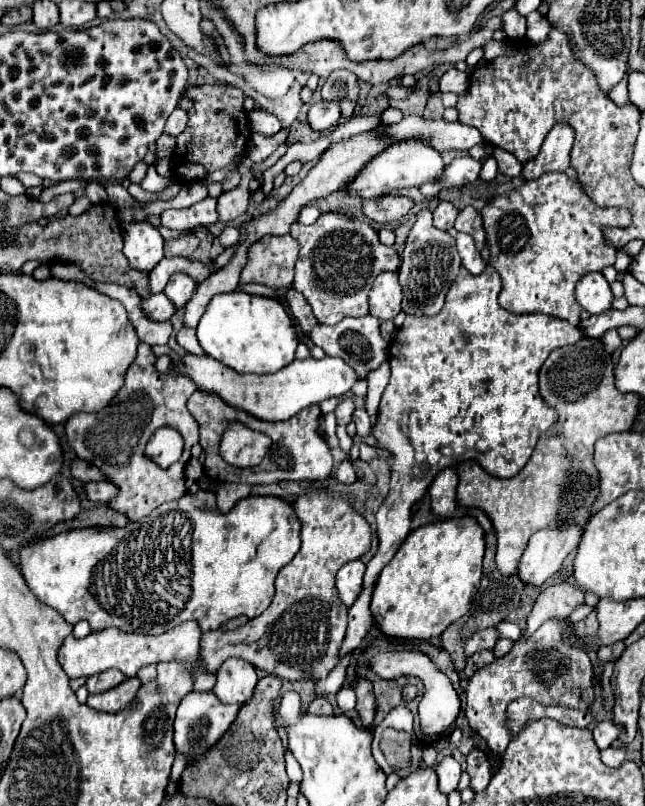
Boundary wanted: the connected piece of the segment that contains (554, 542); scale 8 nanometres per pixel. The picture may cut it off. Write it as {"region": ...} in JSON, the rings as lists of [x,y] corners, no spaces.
{"region":[[[571,522],[565,528],[557,530],[537,530],[523,552],[519,564],[519,578],[525,584],[541,586],[551,578],[563,564],[563,560],[577,548],[581,538],[581,528]]]}

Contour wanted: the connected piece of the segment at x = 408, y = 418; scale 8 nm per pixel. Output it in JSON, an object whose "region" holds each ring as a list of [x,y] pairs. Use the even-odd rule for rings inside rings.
{"region":[[[461,266],[459,270],[459,276],[455,278],[455,282],[451,284],[449,292],[447,292],[447,300],[445,300],[445,308],[443,312],[439,312],[437,316],[407,316],[403,326],[397,330],[393,342],[391,342],[391,350],[389,350],[389,362],[391,362],[391,380],[389,380],[389,386],[385,388],[383,392],[383,398],[381,398],[381,408],[379,408],[379,424],[373,428],[373,436],[377,438],[377,446],[379,448],[387,448],[395,454],[395,462],[391,464],[391,490],[389,490],[389,496],[387,500],[383,502],[383,506],[379,508],[377,512],[377,538],[379,538],[379,548],[375,552],[375,556],[371,558],[371,562],[367,564],[367,572],[365,572],[365,578],[363,578],[363,590],[361,594],[357,596],[355,604],[349,608],[349,626],[347,626],[347,636],[343,640],[343,650],[355,650],[357,646],[361,646],[363,638],[369,634],[369,630],[375,626],[375,618],[369,610],[369,600],[371,600],[371,592],[375,588],[375,580],[377,576],[381,574],[381,570],[389,564],[391,556],[399,550],[401,542],[409,536],[411,532],[411,506],[425,494],[425,490],[429,488],[429,484],[433,482],[433,478],[439,474],[439,470],[447,468],[447,466],[455,466],[457,462],[461,460],[477,460],[481,462],[481,466],[489,472],[489,474],[497,474],[499,478],[511,478],[515,476],[523,464],[529,460],[529,456],[533,454],[535,450],[535,442],[539,438],[541,432],[545,432],[555,420],[557,420],[557,414],[541,400],[539,396],[539,386],[537,386],[537,374],[539,374],[539,368],[543,366],[543,362],[547,360],[549,352],[557,346],[565,346],[565,344],[575,344],[583,332],[581,328],[577,326],[571,326],[567,324],[565,320],[559,320],[559,318],[553,318],[553,316],[545,316],[545,314],[511,314],[507,310],[503,310],[497,302],[497,296],[499,296],[499,288],[501,288],[501,278],[497,274],[497,270],[493,266],[487,266],[481,274],[473,276],[465,266]]]}

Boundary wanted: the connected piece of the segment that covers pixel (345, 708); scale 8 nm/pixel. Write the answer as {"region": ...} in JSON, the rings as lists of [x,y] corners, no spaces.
{"region":[[[343,686],[343,688],[337,692],[337,704],[339,704],[339,710],[341,710],[341,712],[351,712],[351,710],[357,706],[355,690],[353,690],[351,686]]]}

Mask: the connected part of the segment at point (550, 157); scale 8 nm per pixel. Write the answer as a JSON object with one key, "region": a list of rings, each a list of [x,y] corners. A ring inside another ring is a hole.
{"region":[[[557,122],[547,134],[541,152],[523,166],[523,176],[535,180],[545,172],[565,172],[569,168],[569,152],[573,148],[575,132],[567,122]]]}

